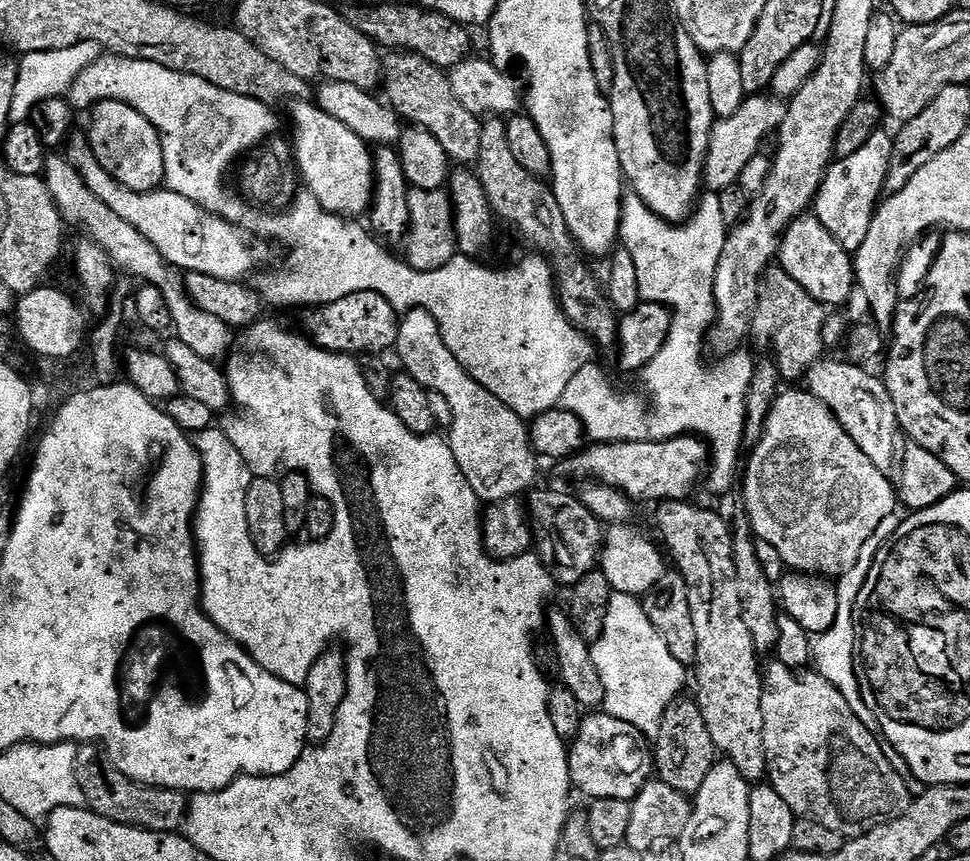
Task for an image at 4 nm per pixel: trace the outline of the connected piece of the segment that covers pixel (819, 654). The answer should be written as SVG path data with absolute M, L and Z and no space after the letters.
M875 547L864 548L858 562L854 562L854 566L845 576L839 577L836 584L838 618L834 618L834 626L830 626L830 630L819 633L815 637L812 645L812 660L815 671L819 672L822 678L826 678L826 682L830 682L838 689L842 698L846 698L846 702L854 710L854 714L867 725L873 723L872 711L870 706L866 706L866 702L862 698L860 680L856 676L856 603L858 602L858 594L868 577L868 572L872 568L872 560L875 556Z

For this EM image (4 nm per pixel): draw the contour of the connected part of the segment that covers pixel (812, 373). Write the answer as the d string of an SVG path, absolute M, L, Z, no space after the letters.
M840 360L818 361L808 372L807 391L835 414L846 434L858 442L858 450L862 450L862 454L866 454L878 470L891 473L891 468L893 471L898 464L898 445L902 433L890 394L879 375L871 376L867 367Z

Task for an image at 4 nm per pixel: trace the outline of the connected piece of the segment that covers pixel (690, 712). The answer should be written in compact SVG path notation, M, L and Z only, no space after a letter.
M677 696L674 702L670 702L670 706L666 706L666 714L662 714L662 726L654 737L654 772L663 784L692 798L702 786L702 782L706 782L706 774L710 774L710 770L718 763L718 753L714 746L714 738L710 738L710 730L706 730L702 710L697 706L695 699L688 697L687 700L686 696Z

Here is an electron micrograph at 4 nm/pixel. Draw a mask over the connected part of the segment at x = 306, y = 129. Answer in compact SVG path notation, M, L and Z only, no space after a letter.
M309 100L291 101L292 136L290 143L294 163L303 187L328 212L345 218L360 218L369 211L372 202L374 177L372 174L372 152L354 130L342 126L338 118L330 118L320 105Z

